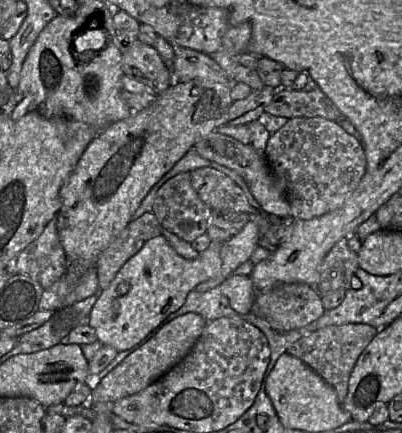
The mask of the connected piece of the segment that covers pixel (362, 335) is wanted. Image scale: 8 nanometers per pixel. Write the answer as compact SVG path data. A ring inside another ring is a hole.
M364 323L326 326L301 337L286 352L302 360L331 385L342 403L347 395L349 378L356 361L377 332L377 328Z

